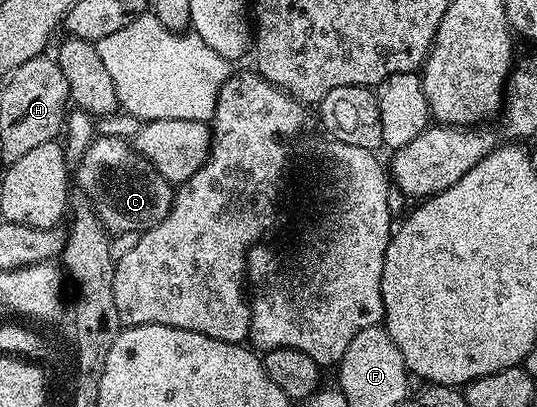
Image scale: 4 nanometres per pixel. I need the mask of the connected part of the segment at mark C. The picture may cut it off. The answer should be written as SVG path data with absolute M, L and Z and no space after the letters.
M96 135L85 154L78 157L77 164L79 188L87 195L86 203L94 208L95 215L108 233L142 234L157 226L171 213L171 204L175 201L175 188L121 137Z

